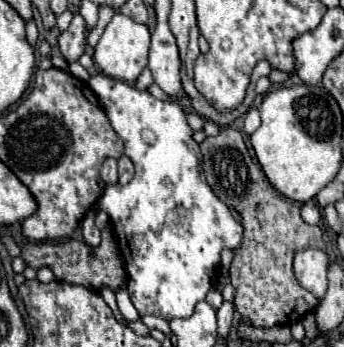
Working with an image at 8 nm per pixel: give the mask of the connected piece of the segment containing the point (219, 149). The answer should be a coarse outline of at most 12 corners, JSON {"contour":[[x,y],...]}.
{"contour":[[226,127],[202,145],[204,175],[242,215],[234,307],[254,327],[316,309],[292,269],[326,249]]}

